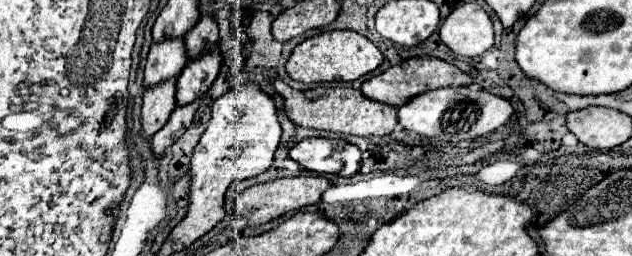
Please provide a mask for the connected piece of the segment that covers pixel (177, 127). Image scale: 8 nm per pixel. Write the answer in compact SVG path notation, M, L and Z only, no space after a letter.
M190 103L186 107L174 109L174 115L170 115L166 127L162 127L162 131L158 131L158 135L154 135L154 139L152 139L150 151L154 157L162 157L164 149L168 149L176 139L180 139L180 135L190 127L196 107L198 107L198 103Z

